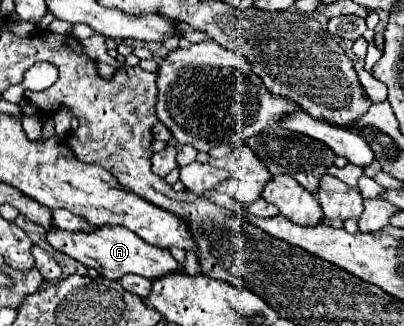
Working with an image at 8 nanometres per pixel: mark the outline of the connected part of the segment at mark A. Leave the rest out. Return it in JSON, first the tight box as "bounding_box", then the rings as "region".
{"bounding_box":[47,225,185,281],"region":[[[107,225],[107,227],[97,227],[93,233],[73,233],[73,231],[55,229],[55,231],[47,233],[47,241],[51,243],[53,249],[73,257],[75,261],[83,263],[85,267],[97,269],[103,277],[109,277],[109,279],[121,279],[127,273],[135,273],[135,275],[155,281],[163,275],[185,271],[183,265],[173,259],[169,249],[151,247],[149,243],[145,243],[141,237],[127,231],[125,227],[109,227]]]}

